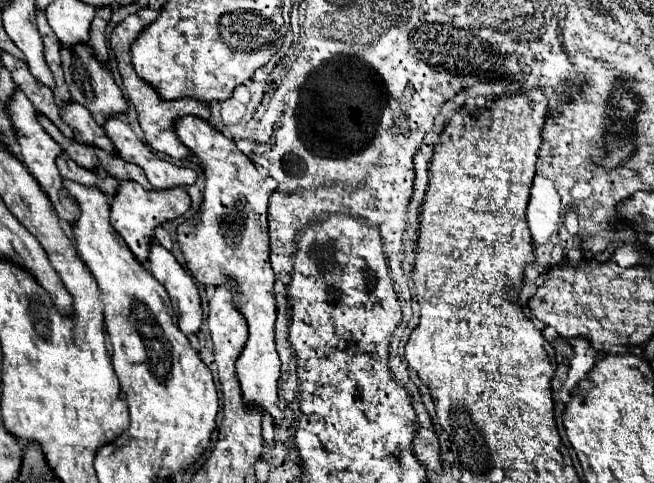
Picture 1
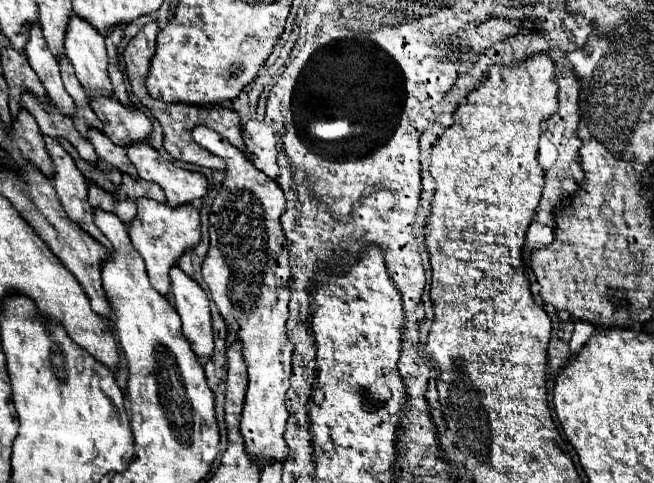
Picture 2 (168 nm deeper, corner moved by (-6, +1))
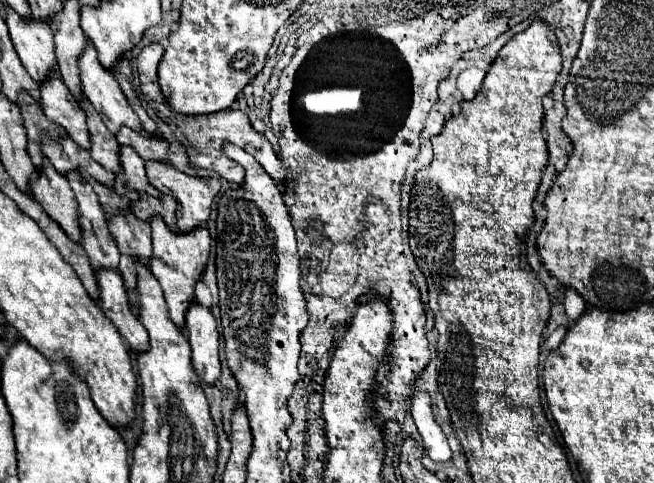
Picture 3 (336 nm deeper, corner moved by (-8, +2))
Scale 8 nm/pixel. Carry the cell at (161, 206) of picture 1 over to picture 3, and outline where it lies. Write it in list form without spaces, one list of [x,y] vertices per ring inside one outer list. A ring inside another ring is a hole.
[[[152,218],[152,258],[150,258],[150,272],[160,282],[164,290],[164,298],[170,310],[170,318],[178,328],[186,324],[186,310],[194,302],[194,286],[202,278],[202,272],[208,266],[210,256],[210,234],[206,228],[192,230],[190,234],[174,234],[162,222],[162,218]]]

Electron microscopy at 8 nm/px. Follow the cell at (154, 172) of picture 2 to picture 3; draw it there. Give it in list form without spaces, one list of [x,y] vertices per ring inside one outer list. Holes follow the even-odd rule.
[[[146,162],[146,174],[148,174],[148,180],[150,184],[160,190],[162,194],[168,194],[172,196],[176,202],[178,202],[178,212],[176,212],[176,218],[178,218],[178,230],[182,234],[186,232],[192,232],[194,228],[202,226],[204,222],[208,222],[210,218],[210,210],[212,210],[212,202],[214,202],[214,196],[220,192],[220,180],[218,178],[194,178],[194,176],[188,176],[188,174],[182,174],[178,172],[176,168],[172,168],[170,164],[162,164],[162,162]]]

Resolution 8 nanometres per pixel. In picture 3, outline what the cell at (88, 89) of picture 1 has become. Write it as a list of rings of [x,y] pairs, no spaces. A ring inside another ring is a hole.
[[[122,128],[116,136],[116,140],[124,146],[132,146],[142,158],[156,160],[156,162],[168,162],[168,142],[164,138],[148,138],[146,132],[134,134],[134,130]]]

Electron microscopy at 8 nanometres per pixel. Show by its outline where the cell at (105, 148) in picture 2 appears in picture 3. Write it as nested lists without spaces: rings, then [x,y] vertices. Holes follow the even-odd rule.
[[[122,146],[120,150],[120,162],[124,168],[124,174],[120,176],[124,186],[128,190],[138,190],[138,192],[146,192],[150,182],[146,178],[146,170],[144,170],[144,160],[134,152],[134,148],[130,146]]]

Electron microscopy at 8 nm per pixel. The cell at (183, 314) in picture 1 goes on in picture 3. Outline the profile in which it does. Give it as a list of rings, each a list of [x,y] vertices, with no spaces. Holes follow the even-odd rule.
[[[202,304],[190,306],[190,312],[186,314],[186,336],[192,348],[192,366],[198,374],[198,378],[204,384],[214,386],[220,378],[220,334],[216,330],[216,320],[208,308]]]

